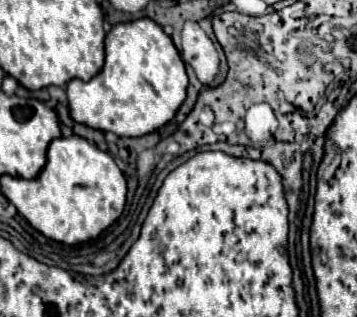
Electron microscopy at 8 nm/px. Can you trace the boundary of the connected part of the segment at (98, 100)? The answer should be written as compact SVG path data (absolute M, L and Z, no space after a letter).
M144 17L130 23L114 25L106 35L106 63L102 71L90 81L72 79L66 85L66 95L70 117L76 123L84 123L100 131L110 131L116 133L118 137L140 137L166 125L176 115L178 107L186 99L186 87L188 87L186 69L172 39L162 31L158 23Z

